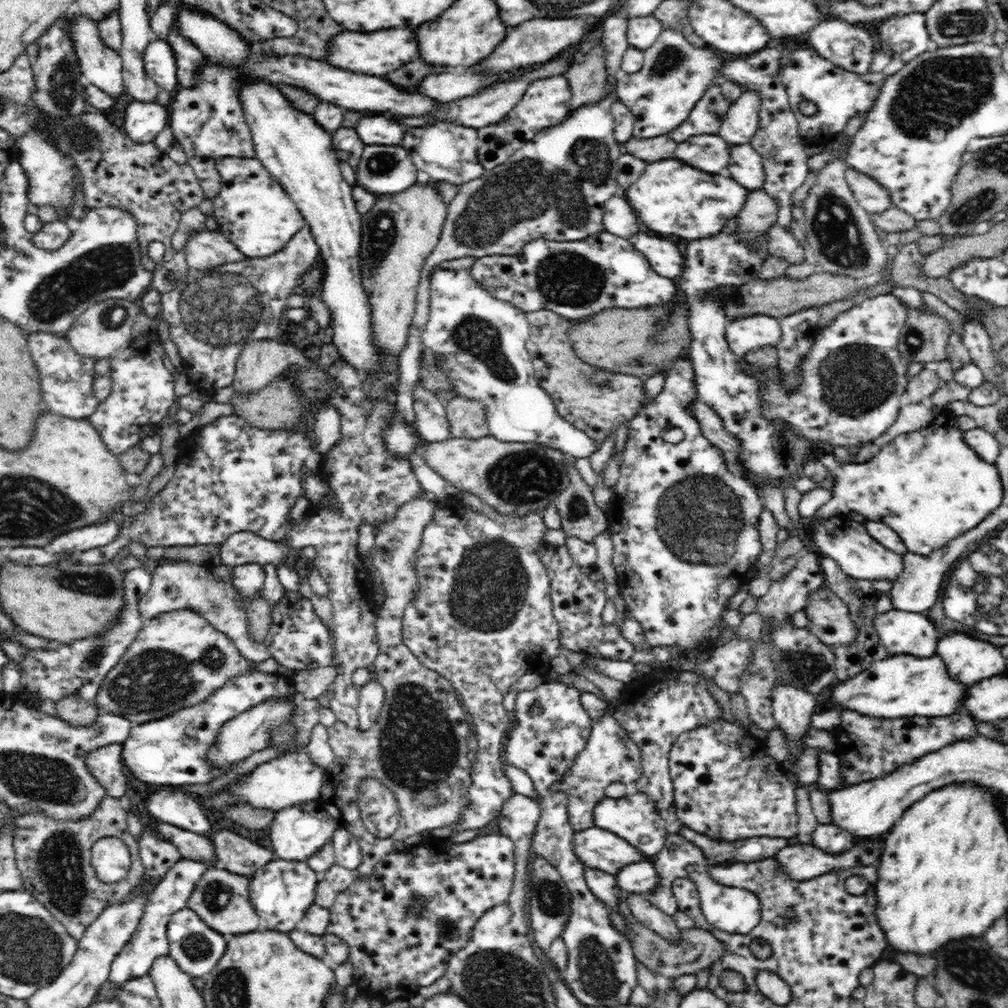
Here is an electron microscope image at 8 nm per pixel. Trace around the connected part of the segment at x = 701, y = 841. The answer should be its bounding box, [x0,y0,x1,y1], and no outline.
[678,826,788,865]

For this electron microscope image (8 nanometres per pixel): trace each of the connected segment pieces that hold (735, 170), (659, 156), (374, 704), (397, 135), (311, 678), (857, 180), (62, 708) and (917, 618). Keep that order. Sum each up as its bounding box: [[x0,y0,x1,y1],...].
[[729,143,764,189],[624,136,676,162],[358,680,385,732],[355,116,406,145],[292,666,336,699],[845,167,891,214],[53,695,100,726],[874,609,941,655]]

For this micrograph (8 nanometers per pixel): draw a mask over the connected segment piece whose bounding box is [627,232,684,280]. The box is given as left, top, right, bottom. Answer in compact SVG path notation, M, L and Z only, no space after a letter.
M635 232L627 238L649 262L652 270L668 279L677 280L683 273L683 256L676 246L664 238L652 238L646 232Z

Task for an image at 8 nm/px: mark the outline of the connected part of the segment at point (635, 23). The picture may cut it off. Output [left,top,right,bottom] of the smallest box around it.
[627,14,664,51]

